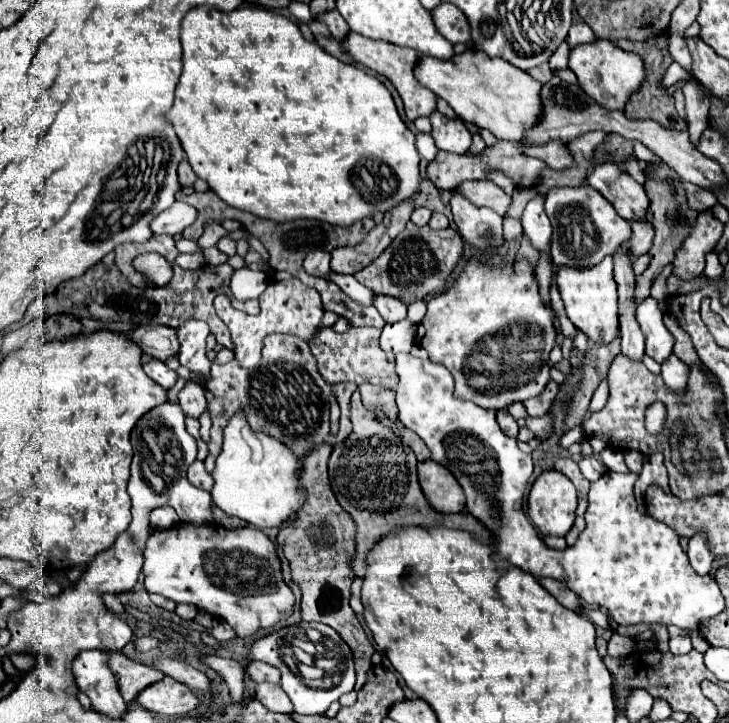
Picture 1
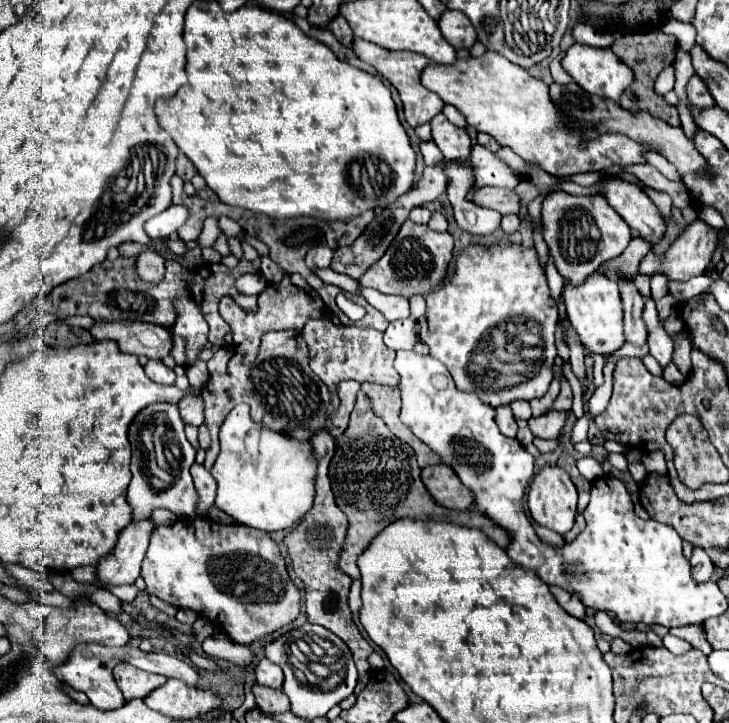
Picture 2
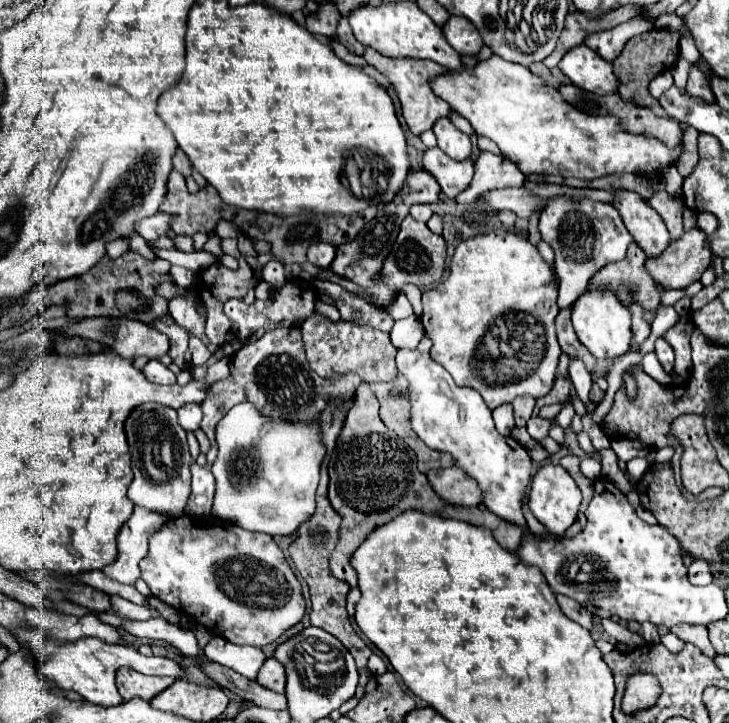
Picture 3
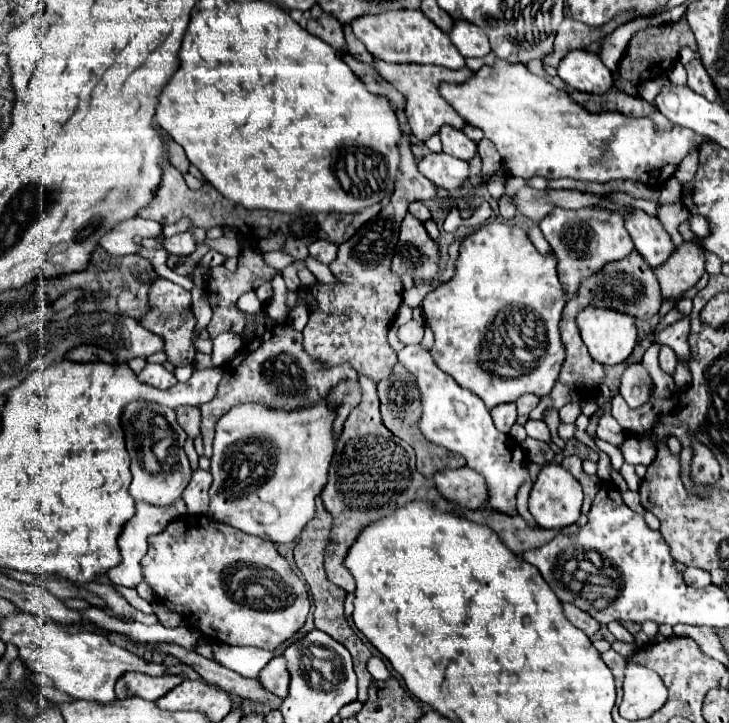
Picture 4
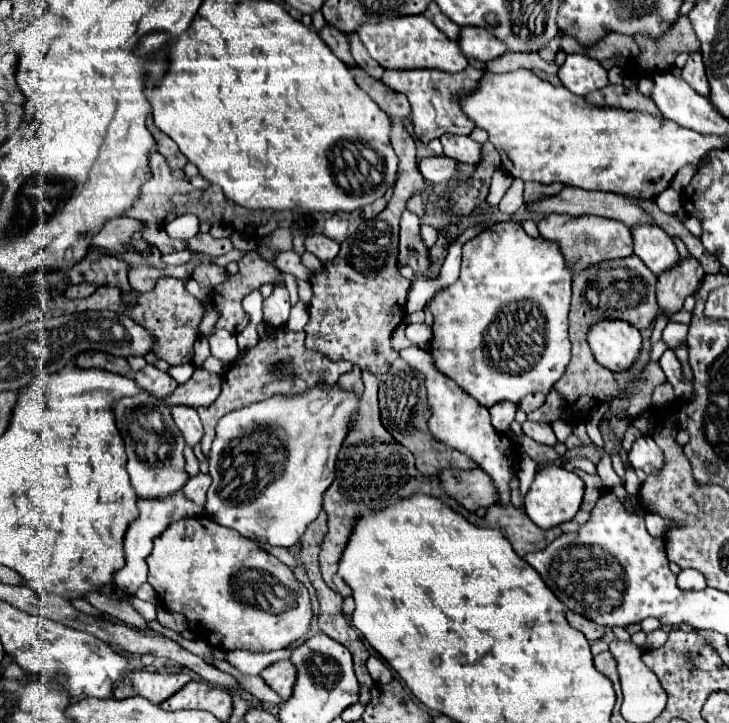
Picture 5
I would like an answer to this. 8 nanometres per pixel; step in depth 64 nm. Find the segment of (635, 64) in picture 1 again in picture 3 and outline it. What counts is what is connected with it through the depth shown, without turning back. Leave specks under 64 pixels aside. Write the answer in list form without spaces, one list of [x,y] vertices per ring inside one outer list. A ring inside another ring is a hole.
[[[584,44],[570,48],[560,60],[558,68],[570,78],[574,86],[592,94],[614,94],[620,86],[612,62],[604,60],[598,52]]]

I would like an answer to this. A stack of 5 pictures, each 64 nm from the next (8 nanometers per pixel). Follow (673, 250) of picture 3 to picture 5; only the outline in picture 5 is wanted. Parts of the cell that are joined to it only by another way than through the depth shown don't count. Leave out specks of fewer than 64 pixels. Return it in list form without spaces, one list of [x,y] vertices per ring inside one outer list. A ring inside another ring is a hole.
[[[694,256],[680,258],[676,266],[658,276],[658,304],[666,314],[682,310],[682,302],[692,296],[698,282],[704,278],[704,270]]]

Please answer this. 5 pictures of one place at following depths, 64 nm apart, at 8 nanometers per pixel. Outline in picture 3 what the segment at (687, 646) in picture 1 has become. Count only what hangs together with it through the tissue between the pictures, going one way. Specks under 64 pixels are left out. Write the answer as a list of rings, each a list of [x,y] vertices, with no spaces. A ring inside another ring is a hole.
[[[671,632],[662,636],[660,642],[673,653],[678,653],[685,645],[682,640],[680,640],[675,634]]]

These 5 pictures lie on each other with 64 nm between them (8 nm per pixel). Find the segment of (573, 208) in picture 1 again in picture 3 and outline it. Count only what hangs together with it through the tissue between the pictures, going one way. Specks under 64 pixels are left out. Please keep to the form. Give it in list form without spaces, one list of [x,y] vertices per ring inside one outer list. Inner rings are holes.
[[[554,196],[548,200],[546,208],[540,216],[540,232],[542,240],[552,246],[556,256],[556,274],[560,276],[558,288],[558,306],[560,310],[568,308],[580,292],[586,290],[590,278],[608,262],[622,260],[626,256],[626,248],[632,242],[630,232],[622,226],[622,218],[612,204],[592,202],[584,198],[582,202],[566,202],[562,196]]]

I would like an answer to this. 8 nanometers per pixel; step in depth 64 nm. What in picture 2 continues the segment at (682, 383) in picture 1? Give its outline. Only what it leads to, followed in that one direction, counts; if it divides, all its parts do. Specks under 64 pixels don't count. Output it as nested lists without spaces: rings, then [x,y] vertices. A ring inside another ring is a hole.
[[[670,362],[666,368],[664,368],[664,380],[666,382],[670,382],[670,384],[682,384],[684,382],[684,374],[676,368],[676,364],[674,362]]]

